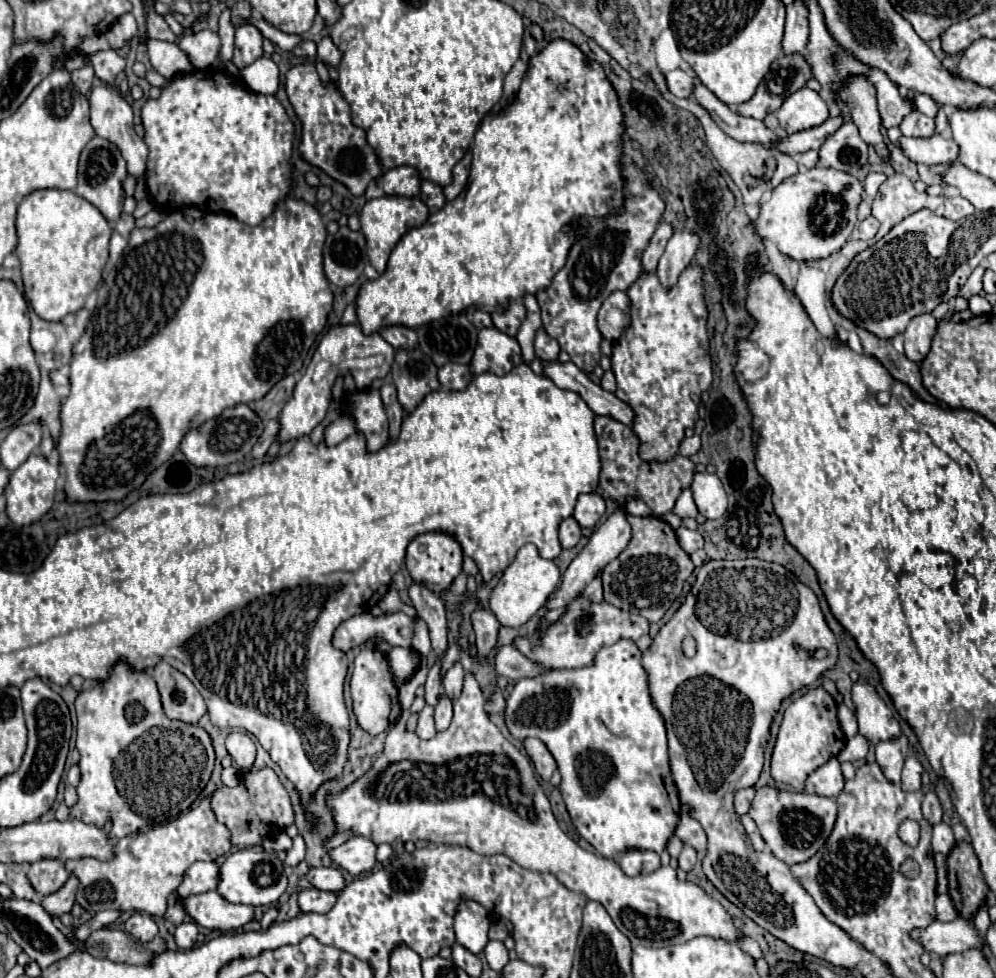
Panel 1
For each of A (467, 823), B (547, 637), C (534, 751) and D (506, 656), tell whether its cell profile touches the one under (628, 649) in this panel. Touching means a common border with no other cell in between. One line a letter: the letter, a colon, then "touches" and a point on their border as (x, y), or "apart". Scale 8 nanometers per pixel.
A: touches (602, 854)
B: touches (594, 656)
C: touches (547, 749)
D: touches (530, 676)

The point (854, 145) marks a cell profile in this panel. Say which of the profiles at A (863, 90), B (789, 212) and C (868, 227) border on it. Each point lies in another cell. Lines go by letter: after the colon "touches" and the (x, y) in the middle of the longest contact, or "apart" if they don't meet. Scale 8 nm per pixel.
A: touches (860, 134)
B: touches (836, 169)
C: apart

